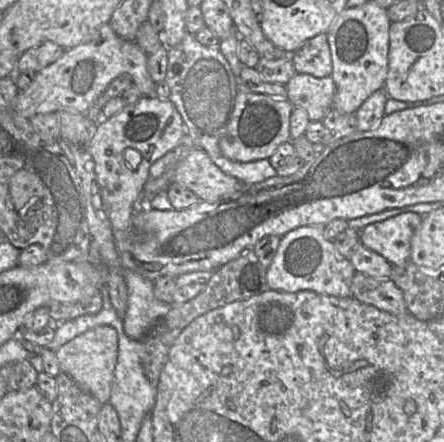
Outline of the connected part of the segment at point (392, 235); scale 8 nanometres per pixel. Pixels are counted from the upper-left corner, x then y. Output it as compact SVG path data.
M404 212L369 224L359 233L360 243L380 254L392 266L404 266L410 261L411 238L421 221L421 215Z

